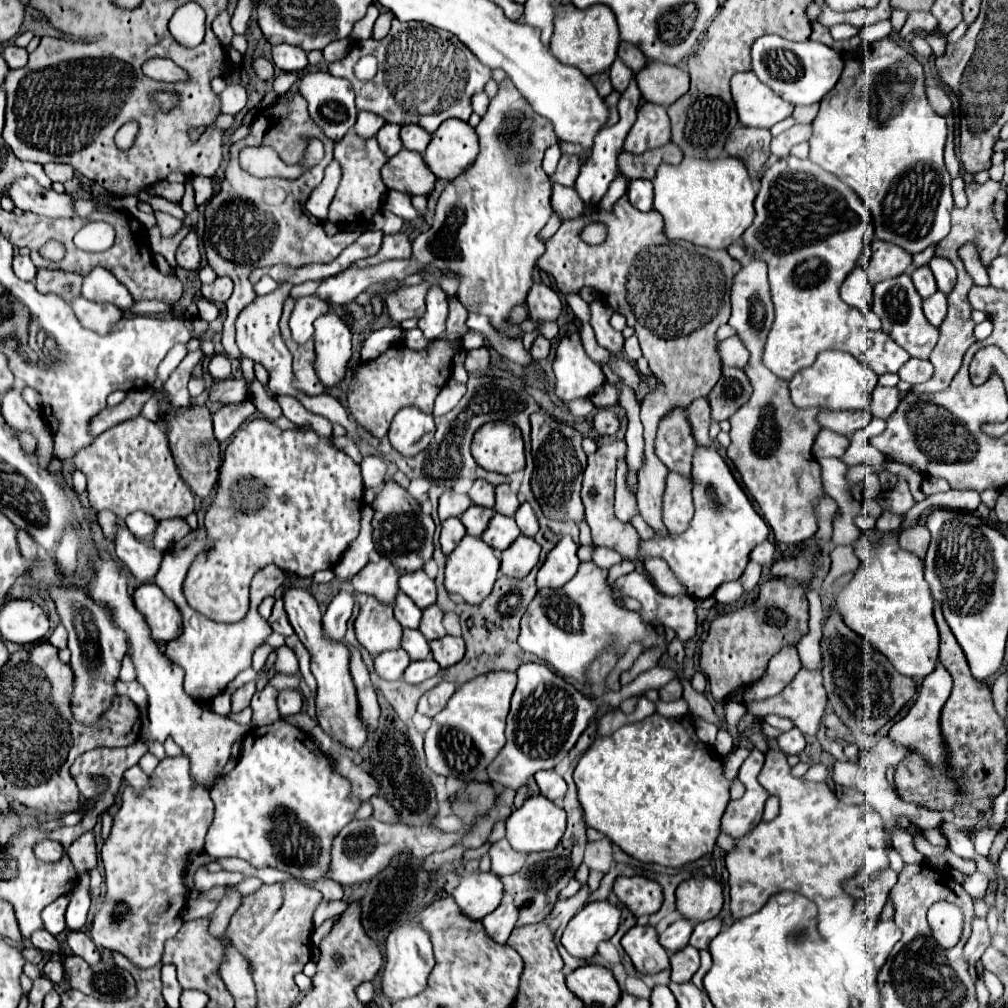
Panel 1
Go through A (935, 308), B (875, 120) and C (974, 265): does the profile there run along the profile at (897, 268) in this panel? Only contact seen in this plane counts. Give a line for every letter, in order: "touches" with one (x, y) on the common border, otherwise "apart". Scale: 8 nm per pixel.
A: apart
B: touches (895, 244)
C: apart

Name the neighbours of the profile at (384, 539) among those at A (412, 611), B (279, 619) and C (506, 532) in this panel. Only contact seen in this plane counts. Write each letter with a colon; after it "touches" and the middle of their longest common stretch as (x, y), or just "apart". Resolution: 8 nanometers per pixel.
A: apart
B: apart
C: apart

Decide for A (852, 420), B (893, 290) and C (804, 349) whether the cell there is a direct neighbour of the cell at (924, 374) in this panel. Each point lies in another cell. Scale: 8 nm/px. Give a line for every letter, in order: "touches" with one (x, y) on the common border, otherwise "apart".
A: apart
B: touches (920, 358)
C: touches (903, 365)

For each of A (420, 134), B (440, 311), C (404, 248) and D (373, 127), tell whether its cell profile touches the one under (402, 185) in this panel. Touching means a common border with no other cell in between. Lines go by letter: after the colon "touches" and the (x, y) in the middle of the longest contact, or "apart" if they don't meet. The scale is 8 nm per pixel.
A: touches (412, 150)
B: apart
C: apart
D: apart

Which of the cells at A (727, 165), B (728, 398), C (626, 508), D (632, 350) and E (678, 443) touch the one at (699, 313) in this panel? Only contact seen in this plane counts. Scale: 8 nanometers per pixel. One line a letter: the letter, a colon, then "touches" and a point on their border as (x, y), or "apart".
A: touches (682, 240)
B: touches (716, 382)
C: touches (636, 503)
D: touches (639, 344)
E: touches (656, 436)

